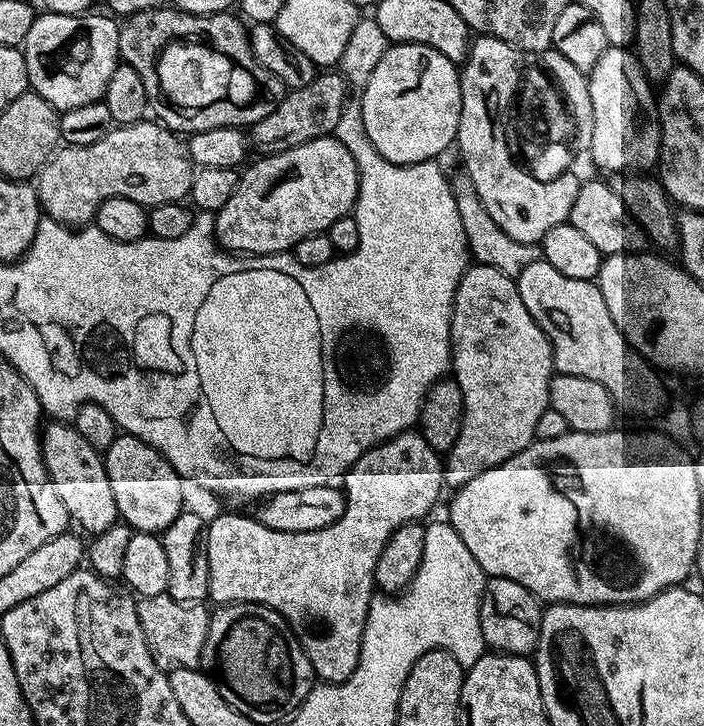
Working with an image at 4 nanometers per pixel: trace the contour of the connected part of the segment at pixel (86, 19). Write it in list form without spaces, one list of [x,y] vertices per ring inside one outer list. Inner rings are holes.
[[[45,11],[37,15],[22,45],[31,91],[60,112],[103,101],[110,74],[121,63],[120,24],[108,14],[92,15],[63,16]]]

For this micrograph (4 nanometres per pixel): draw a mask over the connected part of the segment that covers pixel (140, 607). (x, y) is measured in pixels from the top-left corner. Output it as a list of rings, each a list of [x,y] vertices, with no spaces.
[[[163,594],[136,600],[138,622],[142,626],[142,634],[146,638],[146,646],[160,668],[200,668],[202,654],[206,646],[210,608],[207,603],[182,602]]]

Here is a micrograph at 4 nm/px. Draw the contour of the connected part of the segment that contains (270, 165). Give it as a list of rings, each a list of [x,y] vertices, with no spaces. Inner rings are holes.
[[[313,142],[281,147],[273,156],[264,156],[240,172],[240,181],[234,195],[220,212],[215,213],[216,243],[228,254],[249,256],[275,256],[288,254],[302,238],[310,234],[327,232],[338,218],[349,215],[355,209],[360,185],[360,171],[356,169],[354,157],[346,146],[335,142]]]

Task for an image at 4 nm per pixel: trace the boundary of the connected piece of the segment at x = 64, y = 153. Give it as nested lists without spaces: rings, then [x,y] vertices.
[[[159,122],[148,123],[113,127],[111,132],[107,132],[90,146],[70,144],[57,147],[47,164],[40,169],[34,184],[43,215],[65,226],[84,226],[95,217],[98,206],[106,202],[106,198],[125,196],[145,206],[183,201],[192,190],[194,165],[186,155],[185,145],[176,141],[179,140],[177,133]]]

